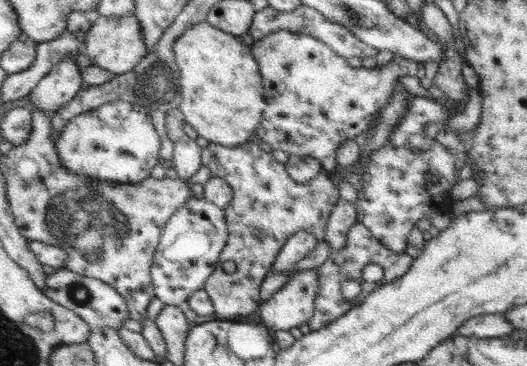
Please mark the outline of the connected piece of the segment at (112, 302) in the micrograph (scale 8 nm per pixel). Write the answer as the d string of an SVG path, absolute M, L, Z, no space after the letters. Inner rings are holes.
M65 267L56 269L53 274L47 275L45 294L57 301L59 305L76 312L82 320L90 325L91 329L98 331L103 331L106 327L120 329L130 318L129 306L126 305L125 297L122 297L122 294L113 285L95 277L70 271Z

